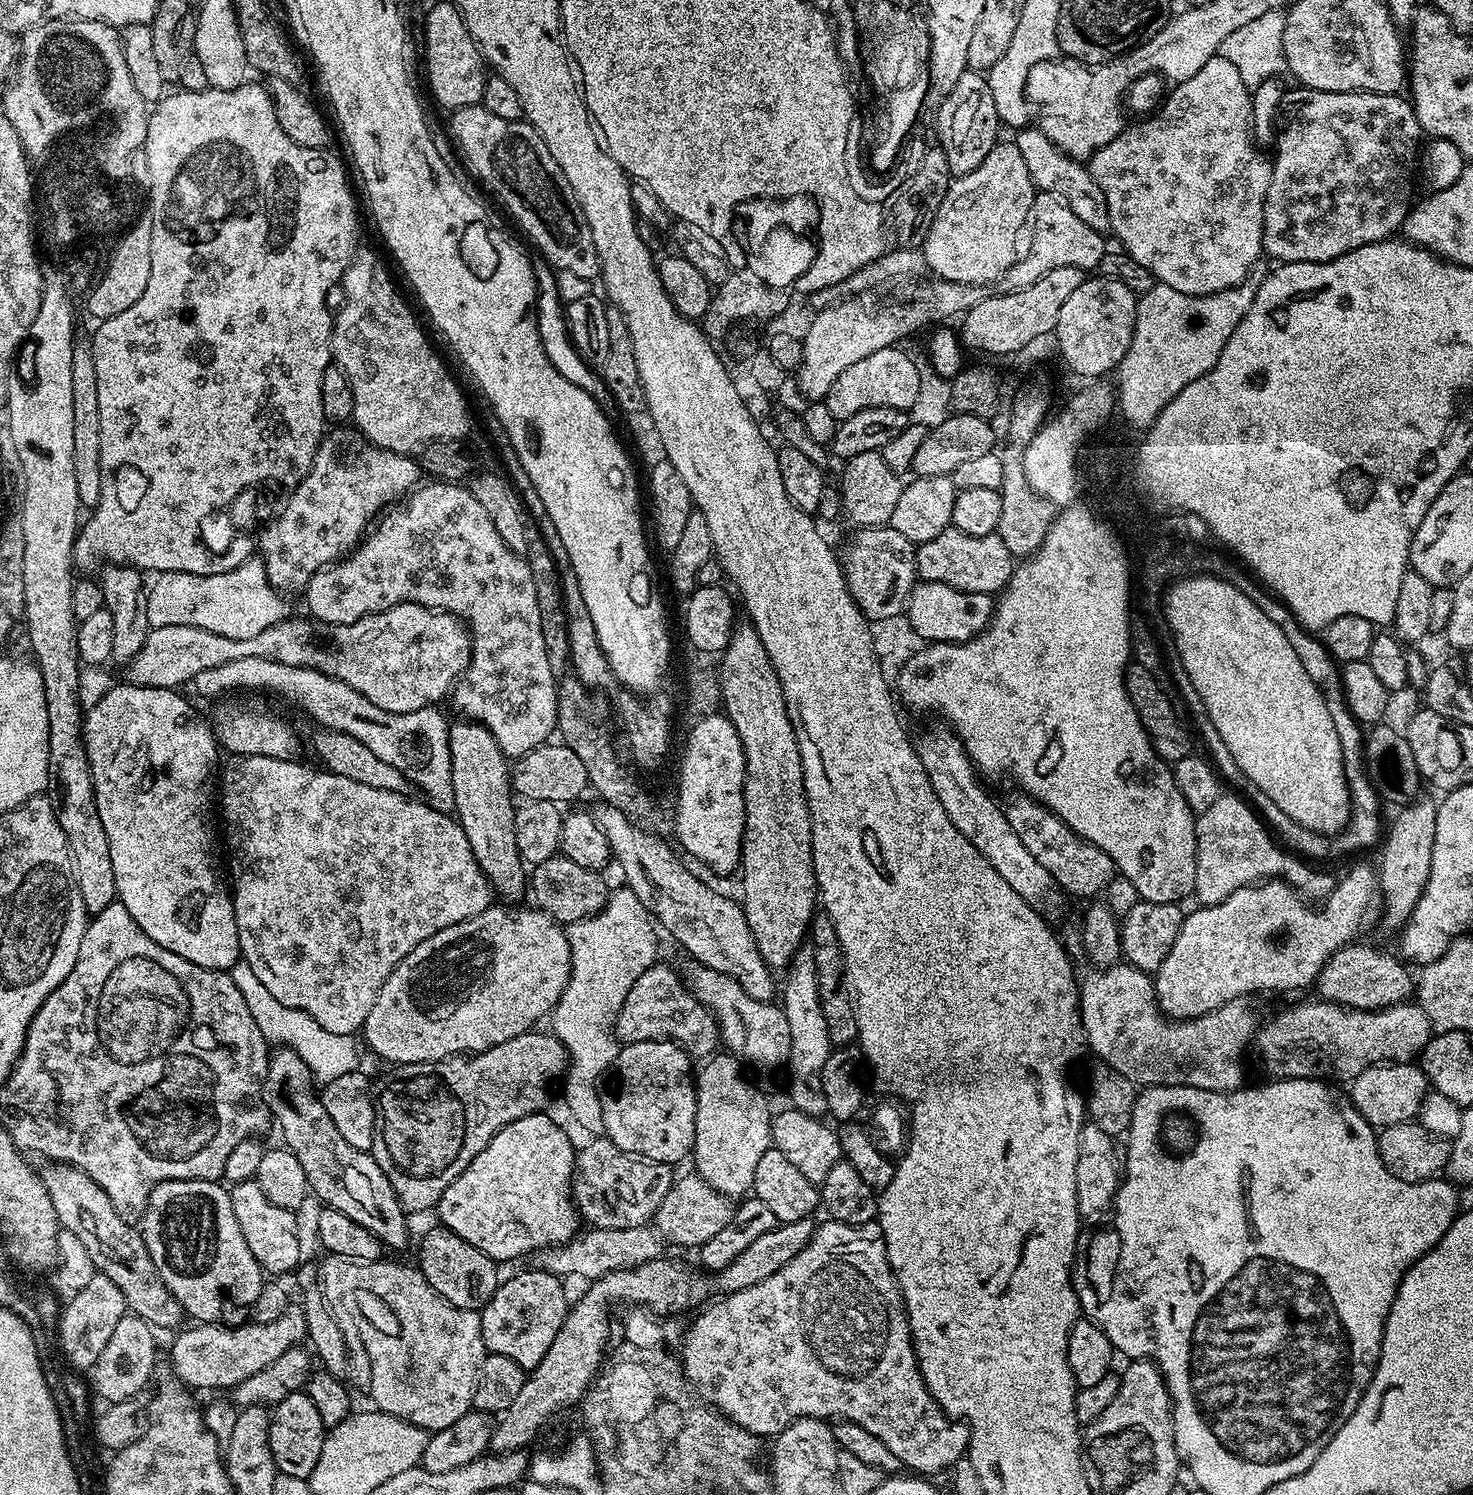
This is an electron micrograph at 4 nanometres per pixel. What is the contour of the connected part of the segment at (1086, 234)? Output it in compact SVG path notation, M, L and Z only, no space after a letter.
M1037 191L1036 208L1048 208L1040 217L1035 217L1032 228L1032 241L1028 244L1028 253L1021 255L1015 264L1006 270L1006 274L996 281L994 288L997 293L1017 292L1026 286L1034 286L1042 274L1050 274L1058 266L1078 266L1085 270L1096 270L1100 267L1100 260L1104 257L1106 245L1105 237L1098 230L1086 226L1070 206L1066 206L1063 200L1051 196L1049 192Z

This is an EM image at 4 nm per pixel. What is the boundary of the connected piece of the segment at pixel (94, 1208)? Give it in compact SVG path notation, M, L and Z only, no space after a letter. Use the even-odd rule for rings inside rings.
M48 1162L45 1165L39 1169L40 1180L46 1186L46 1194L50 1194L50 1202L54 1202L57 1222L61 1228L75 1234L86 1250L90 1250L90 1259L94 1261L97 1273L110 1278L110 1282L122 1290L127 1311L142 1318L153 1329L179 1329L180 1319L185 1319L186 1313L174 1294L170 1294L166 1282L162 1282L139 1227L122 1219L118 1210L114 1210L114 1202L106 1198L106 1190L73 1164Z

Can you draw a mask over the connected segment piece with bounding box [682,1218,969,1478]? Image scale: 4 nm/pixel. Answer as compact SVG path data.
M831 1218L825 1221L821 1228L819 1225L813 1231L808 1245L794 1258L790 1258L790 1262L786 1262L786 1266L782 1266L778 1274L770 1274L770 1278L766 1278L766 1282L758 1282L758 1286L750 1286L741 1292L727 1293L723 1298L717 1299L720 1301L713 1308L705 1307L705 1312L692 1326L690 1324L687 1327L682 1345L682 1363L688 1383L717 1412L724 1413L727 1419L733 1420L735 1424L742 1426L747 1432L754 1433L755 1436L774 1438L786 1426L801 1420L803 1416L812 1416L816 1420L829 1422L849 1420L865 1430L870 1430L874 1438L886 1442L888 1449L904 1463L905 1469L928 1478L935 1477L935 1472L940 1472L943 1468L951 1469L959 1460L965 1459L968 1451L968 1426L963 1422L953 1422L944 1413L942 1406L938 1406L922 1378L916 1361L916 1351L912 1345L906 1306L886 1256L886 1242L879 1223L843 1224Z

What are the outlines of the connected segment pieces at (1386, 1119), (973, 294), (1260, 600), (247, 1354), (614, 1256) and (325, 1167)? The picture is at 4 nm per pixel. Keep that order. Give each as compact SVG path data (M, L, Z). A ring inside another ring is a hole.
M1389 1062L1370 1066L1351 1080L1350 1088L1352 1107L1377 1130L1409 1123L1419 1113L1424 1097L1430 1092L1426 1074L1412 1062Z
M932 278L929 284L924 284L920 288L920 293L913 298L909 304L880 304L875 308L872 304L863 304L863 299L843 299L839 303L829 304L827 308L817 311L812 317L812 325L808 328L808 333L802 336L803 348L801 350L800 367L794 372L796 384L800 387L800 392L805 396L804 400L823 401L827 397L830 386L834 386L834 378L842 374L849 366L854 366L862 358L874 354L874 350L882 350L899 345L900 340L907 338L911 332L916 332L919 328L924 328L927 324L935 325L937 322L944 322L947 316L959 317L961 314L973 308L986 295L983 287L974 284L955 284L949 280Z
M1243 567L1240 568L1236 568L1230 573L1232 583L1252 599L1254 606L1258 606L1258 610L1262 610L1262 614L1266 614L1270 618L1270 622L1274 622L1280 627L1282 634L1286 634L1286 638L1290 638L1290 646L1294 646L1299 660L1302 661L1302 667L1306 669L1306 674L1310 674L1310 678L1314 678L1314 686L1318 686L1322 698L1326 702L1326 710L1330 710L1330 719L1333 720L1334 726L1338 730L1338 738L1342 742L1344 777L1348 783L1348 797L1352 800L1352 814L1348 818L1344 831L1338 836L1340 848L1344 852L1364 852L1367 848L1374 847L1375 844L1377 847L1382 840L1382 824L1380 828L1382 797L1376 791L1376 785L1372 783L1372 777L1369 776L1364 763L1365 729L1360 721L1354 718L1354 714L1348 709L1348 703L1344 700L1341 665L1328 653L1328 647L1324 645L1323 639L1316 637L1315 640L1312 637L1315 635L1296 620L1296 615L1284 605L1283 600L1269 594Z
M289 1310L282 1318L274 1318L274 1322L253 1324L245 1322L239 1326L225 1326L219 1322L214 1324L197 1323L196 1328L185 1327L180 1337L172 1344L172 1368L181 1384L189 1389L196 1388L228 1388L235 1389L250 1374L258 1374L258 1370L266 1370L276 1358L282 1358L286 1350L297 1347L308 1335L308 1327L304 1321L303 1311Z
M649 1225L628 1228L592 1228L584 1231L557 1248L545 1248L535 1253L535 1267L539 1271L549 1272L561 1278L581 1276L584 1282L591 1282L610 1274L611 1271L631 1268L661 1257L663 1253L663 1239Z
M277 1048L280 1049L277 1052L275 1049L268 1058L268 1078L264 1081L262 1099L268 1105L275 1127L277 1124L284 1135L283 1147L290 1149L302 1170L306 1170L311 1195L315 1199L317 1196L321 1205L346 1214L346 1218L354 1218L358 1226L366 1226L366 1230L378 1237L385 1249L406 1247L409 1217L386 1174L382 1174L371 1151L363 1152L350 1146L350 1142L338 1134L334 1122L330 1122L330 1114L326 1114L322 1106L312 1071L306 1062L302 1062L292 1048Z

